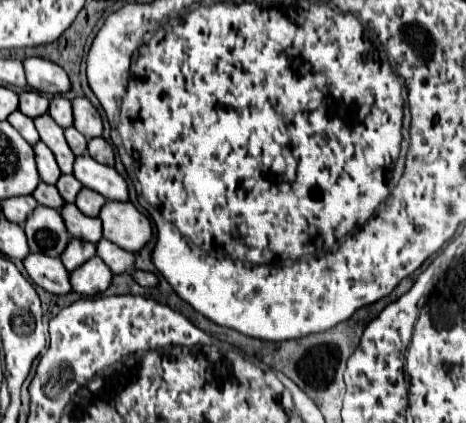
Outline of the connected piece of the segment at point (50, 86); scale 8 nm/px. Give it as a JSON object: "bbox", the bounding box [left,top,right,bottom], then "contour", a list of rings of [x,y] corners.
{"bbox":[22,58,70,94],"contour":[[[26,58],[22,64],[26,72],[26,82],[36,92],[62,94],[70,90],[70,80],[58,64],[44,58]]]}

